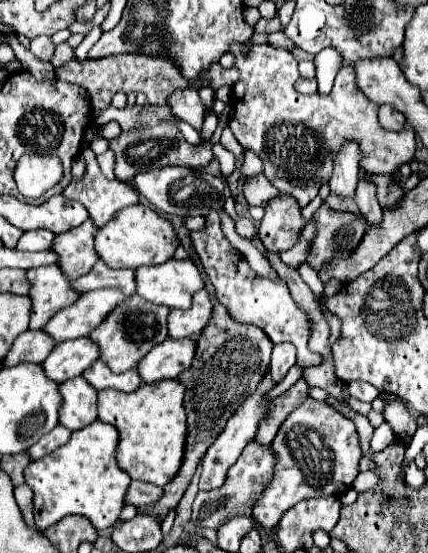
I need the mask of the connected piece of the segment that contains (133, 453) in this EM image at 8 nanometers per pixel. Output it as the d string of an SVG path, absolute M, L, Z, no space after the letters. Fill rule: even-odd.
M176 379L140 385L132 393L120 393L116 389L104 389L98 393L98 419L116 427L116 463L130 475L130 479L164 487L180 469L186 437L186 413L182 399L184 385Z

